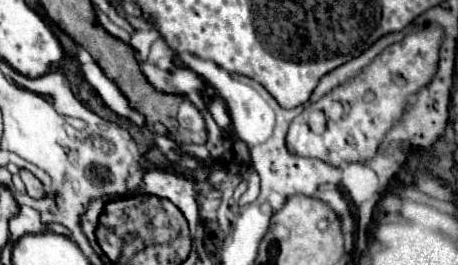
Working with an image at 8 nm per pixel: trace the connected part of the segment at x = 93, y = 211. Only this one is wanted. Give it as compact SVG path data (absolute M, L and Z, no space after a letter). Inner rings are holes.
M92 200L92 202L88 204L84 216L80 218L80 222L84 220L82 230L86 230L86 232L92 232L92 230L94 230L92 226L96 224L96 220L98 220L98 216L100 216L100 210L102 210L102 200ZM88 226L90 226L90 228L88 228Z

